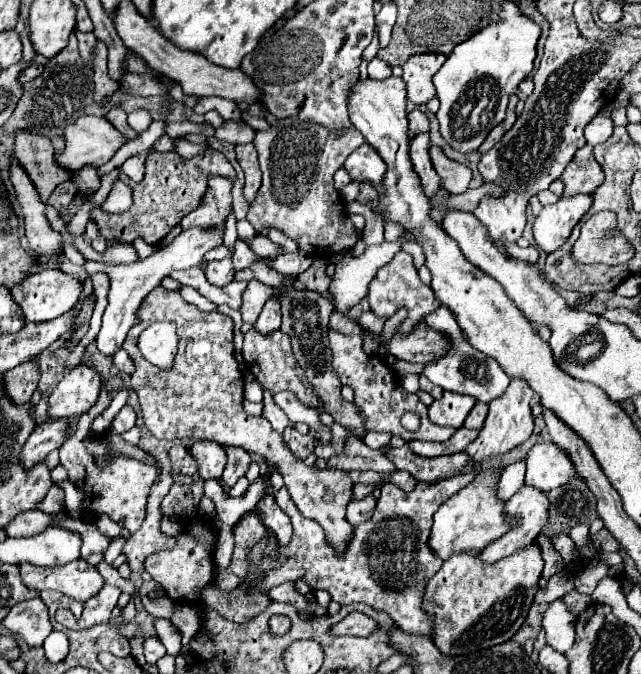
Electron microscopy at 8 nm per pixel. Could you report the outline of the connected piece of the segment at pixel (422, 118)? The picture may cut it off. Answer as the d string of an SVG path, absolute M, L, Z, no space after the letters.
M420 108L412 110L412 114L408 116L408 120L410 120L410 130L408 130L410 136L430 130L430 118L428 118L428 114L426 114L424 110L420 110Z

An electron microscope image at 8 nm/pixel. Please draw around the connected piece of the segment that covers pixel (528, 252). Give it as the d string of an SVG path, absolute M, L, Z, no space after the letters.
M508 244L508 252L510 252L514 258L520 258L520 260L530 260L532 264L536 264L536 262L538 262L538 258L540 258L540 252L538 252L534 246L520 248L518 244Z

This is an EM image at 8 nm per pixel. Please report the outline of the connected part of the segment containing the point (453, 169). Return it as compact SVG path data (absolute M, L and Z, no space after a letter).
M430 146L430 156L432 156L432 164L438 172L438 176L442 178L442 184L448 192L452 194L462 194L470 188L470 180L472 180L472 170L460 162L450 160L440 146Z

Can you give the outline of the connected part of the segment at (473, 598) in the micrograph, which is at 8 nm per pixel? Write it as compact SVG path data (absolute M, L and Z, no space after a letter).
M538 542L528 544L520 552L514 552L512 556L504 556L504 560L498 560L496 564L484 564L480 554L482 552L472 556L472 552L464 552L464 556L460 556L460 552L456 552L456 556L450 556L442 564L438 574L430 578L426 584L422 608L434 616L434 622L436 622L434 644L448 656L468 654L468 652L496 646L500 642L508 642L524 624L528 610L534 602L534 594L538 592L538 580L544 568L542 548Z

